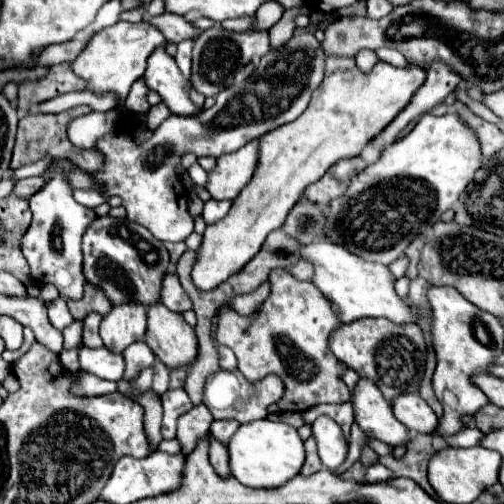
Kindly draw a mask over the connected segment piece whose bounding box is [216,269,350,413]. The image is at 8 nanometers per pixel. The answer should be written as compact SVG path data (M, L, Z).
M284 269L272 271L270 283L272 291L258 313L244 317L232 309L220 311L218 343L234 351L238 371L248 381L260 381L270 373L282 377L284 395L278 405L268 407L268 413L306 411L320 403L350 401L350 389L340 381L346 365L328 351L328 335L340 327L328 299L324 299L310 281L298 281Z

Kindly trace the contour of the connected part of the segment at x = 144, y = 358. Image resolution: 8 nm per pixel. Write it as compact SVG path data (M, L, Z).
M144 341L132 343L130 347L124 349L124 359L126 359L126 373L124 379L134 379L144 367L152 367L156 361L156 355L150 351L148 345L144 345Z

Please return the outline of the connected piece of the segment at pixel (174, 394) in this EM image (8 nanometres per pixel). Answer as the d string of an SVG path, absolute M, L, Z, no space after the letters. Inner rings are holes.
M183 387L169 389L162 395L162 405L164 405L164 421L162 421L162 437L164 439L174 439L176 437L176 421L180 413L186 413L193 408L193 404L188 400L188 395Z

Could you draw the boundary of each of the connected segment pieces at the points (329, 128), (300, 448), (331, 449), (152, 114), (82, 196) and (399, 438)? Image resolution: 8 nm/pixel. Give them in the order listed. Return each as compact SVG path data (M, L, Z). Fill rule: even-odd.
M378 61L370 73L352 67L328 75L314 91L308 109L296 121L278 127L260 139L260 159L250 183L234 199L228 215L206 227L190 275L196 289L212 291L228 277L240 273L260 251L268 233L282 227L286 215L302 197L302 191L318 181L336 161L360 155L360 151L410 103L424 79L424 65L410 63L406 69L384 61Z
M260 419L242 423L238 427L238 431L228 441L228 455L232 477L236 477L246 487L268 489L268 487L280 487L300 473L304 465L304 443L294 427L286 423Z
M322 415L312 423L312 435L316 439L322 465L330 471L340 467L348 453L348 445L344 441L340 425L334 419Z
M158 103L158 105L150 107L150 111L148 111L148 129L154 131L164 119L168 119L168 115L170 115L170 111L168 111L168 107L164 107L164 103Z
M75 190L73 192L74 199L88 207L90 209L94 209L102 203L106 203L106 199L104 199L104 195L102 193L98 193L98 191L93 190Z
M360 377L352 391L354 421L360 429L392 447L408 443L408 429L392 415L392 405L380 395L372 379Z

